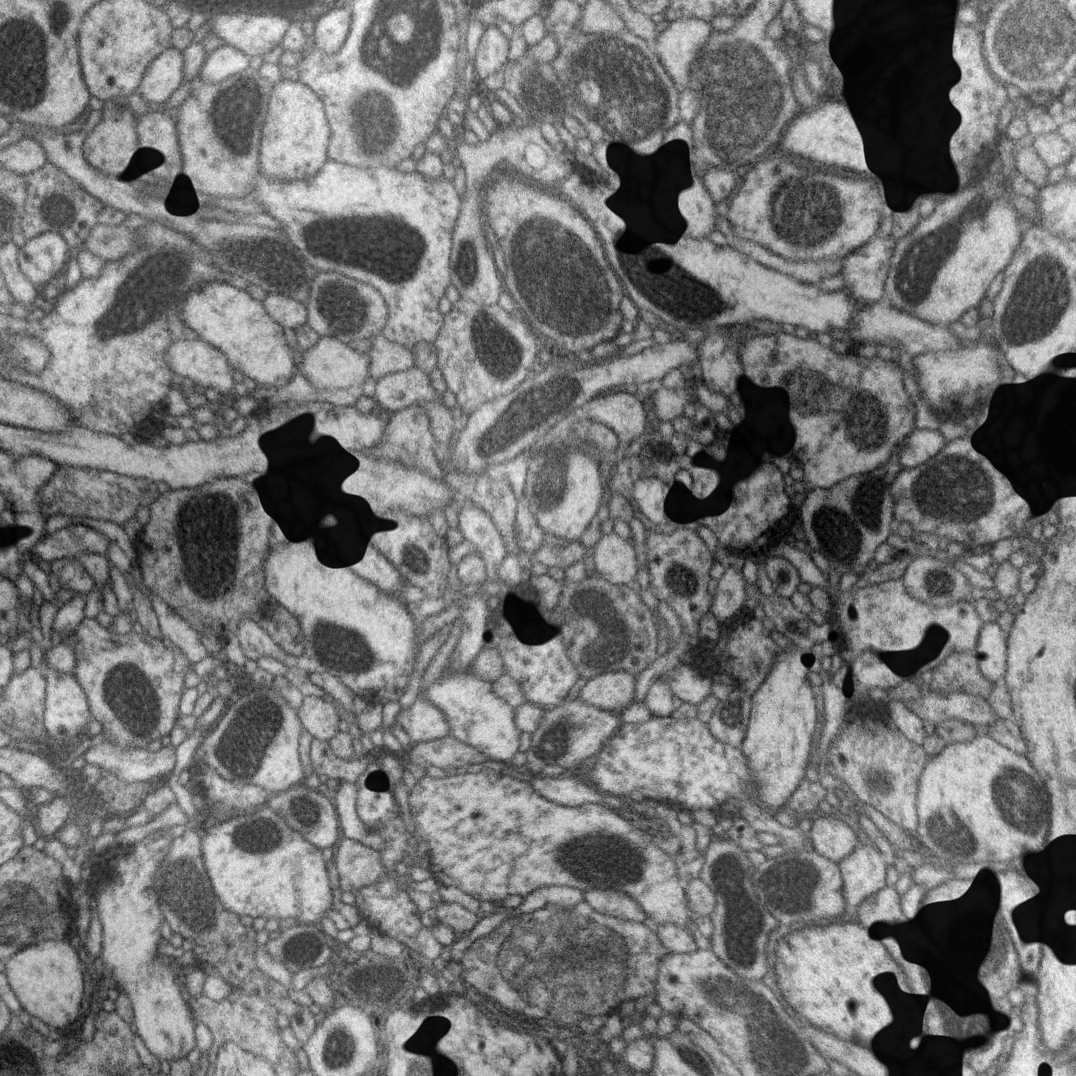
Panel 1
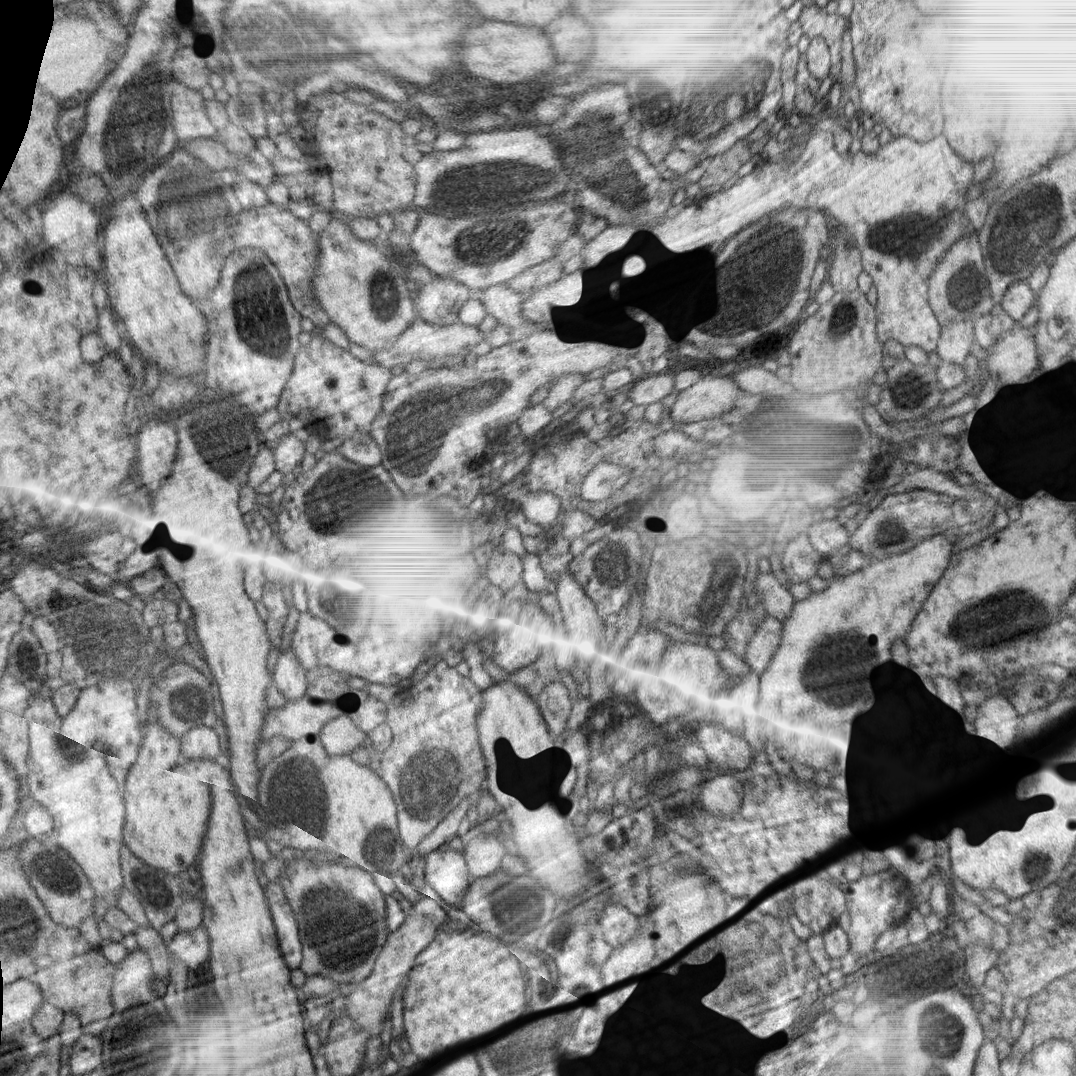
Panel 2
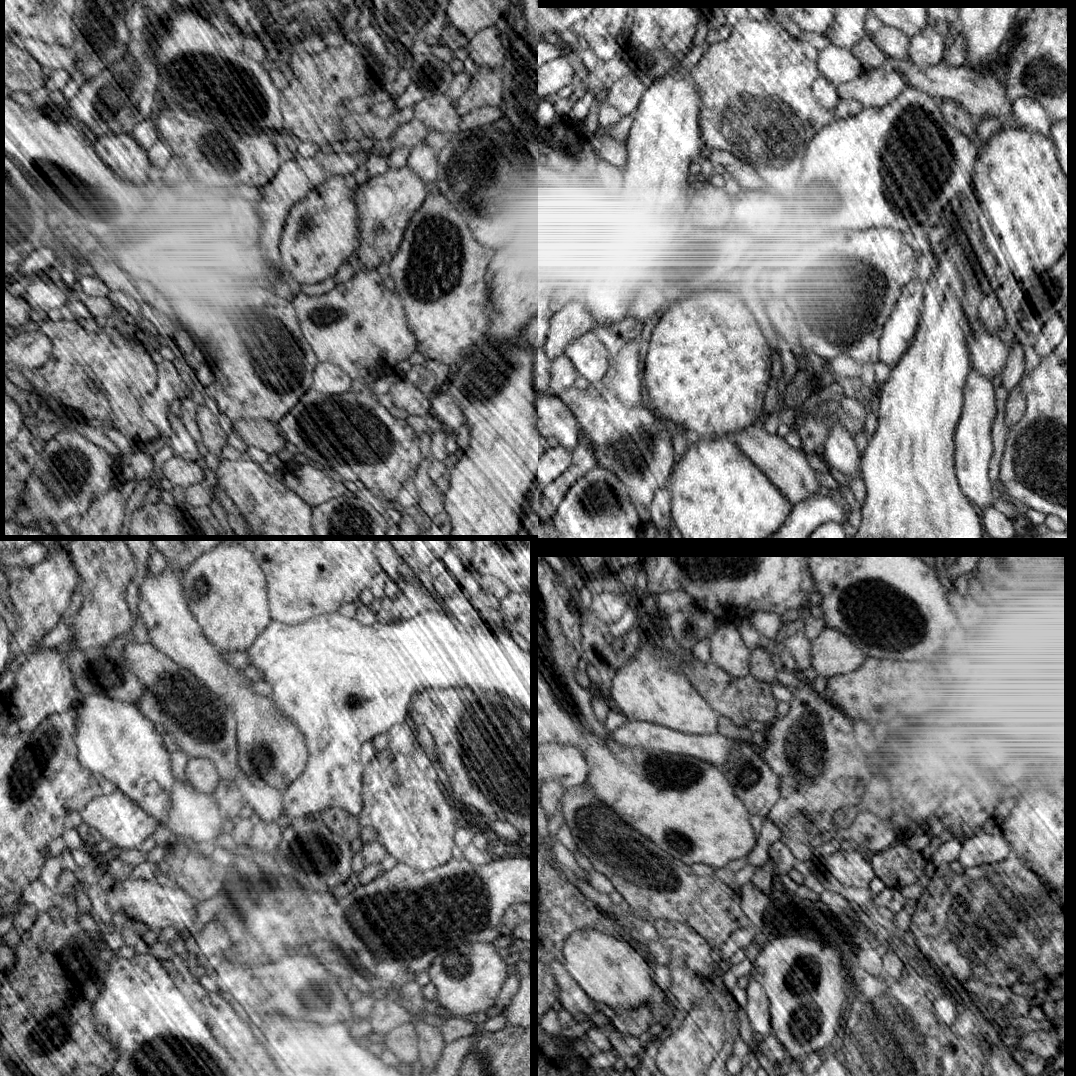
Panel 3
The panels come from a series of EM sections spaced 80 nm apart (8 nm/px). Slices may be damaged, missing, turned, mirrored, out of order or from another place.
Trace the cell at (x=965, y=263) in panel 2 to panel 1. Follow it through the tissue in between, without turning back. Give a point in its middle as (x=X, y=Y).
(x=342, y=306)

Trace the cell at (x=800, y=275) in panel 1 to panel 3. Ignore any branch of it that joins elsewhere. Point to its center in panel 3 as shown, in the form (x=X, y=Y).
(x=257, y=352)

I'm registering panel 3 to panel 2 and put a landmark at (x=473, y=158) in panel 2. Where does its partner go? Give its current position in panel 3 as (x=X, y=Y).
(x=238, y=67)

